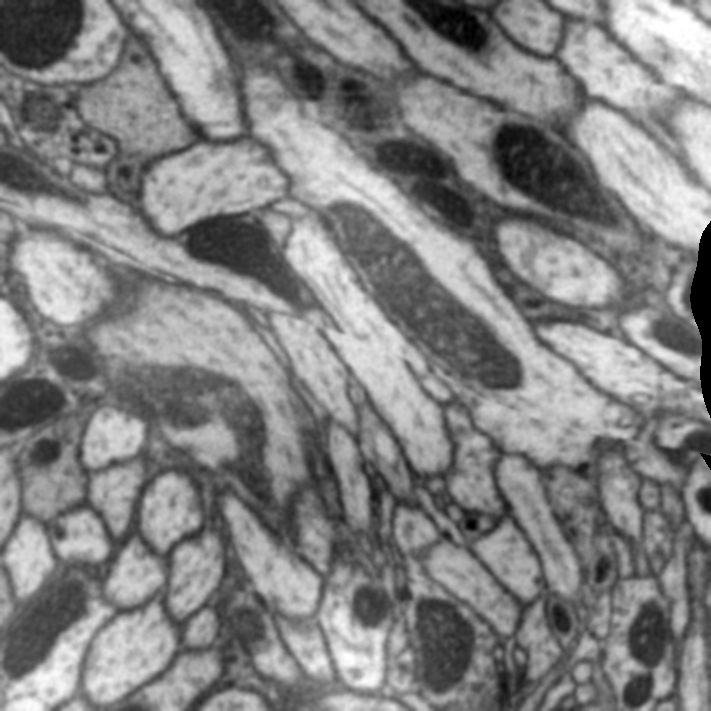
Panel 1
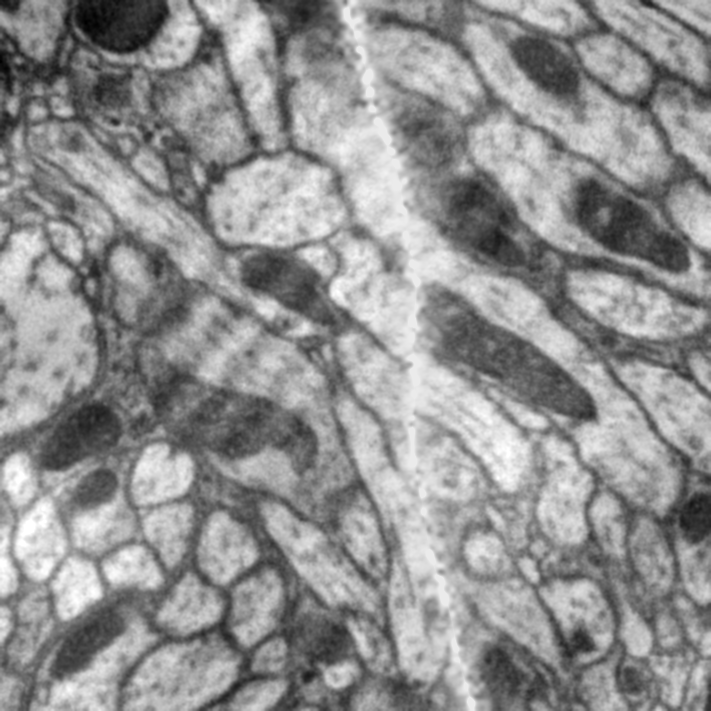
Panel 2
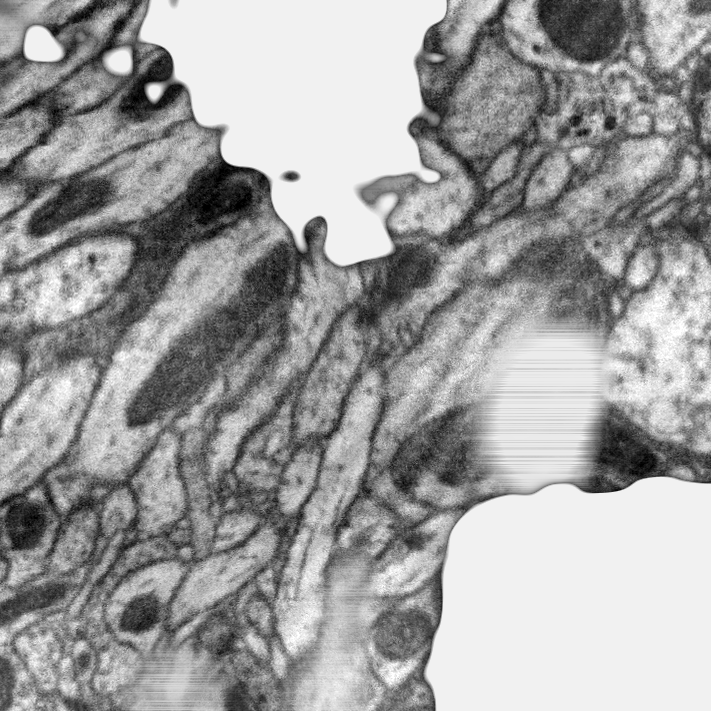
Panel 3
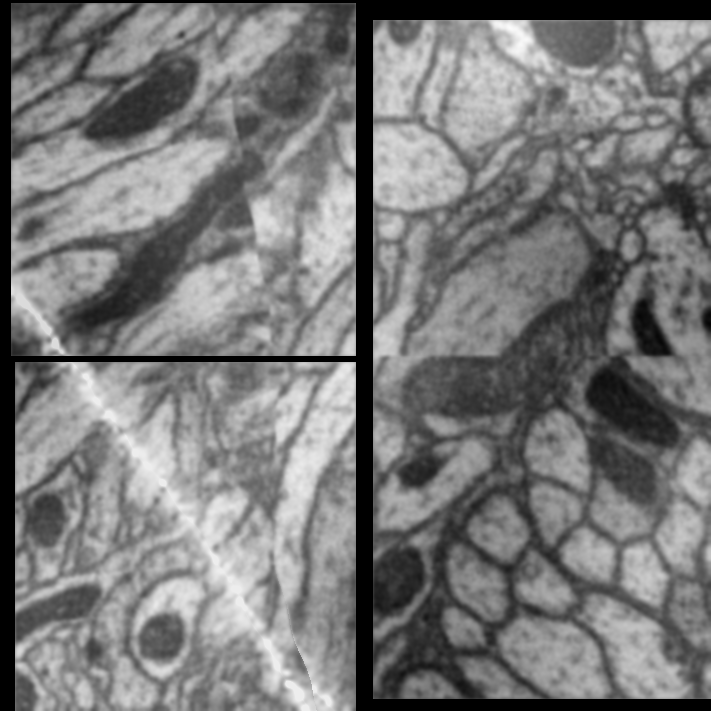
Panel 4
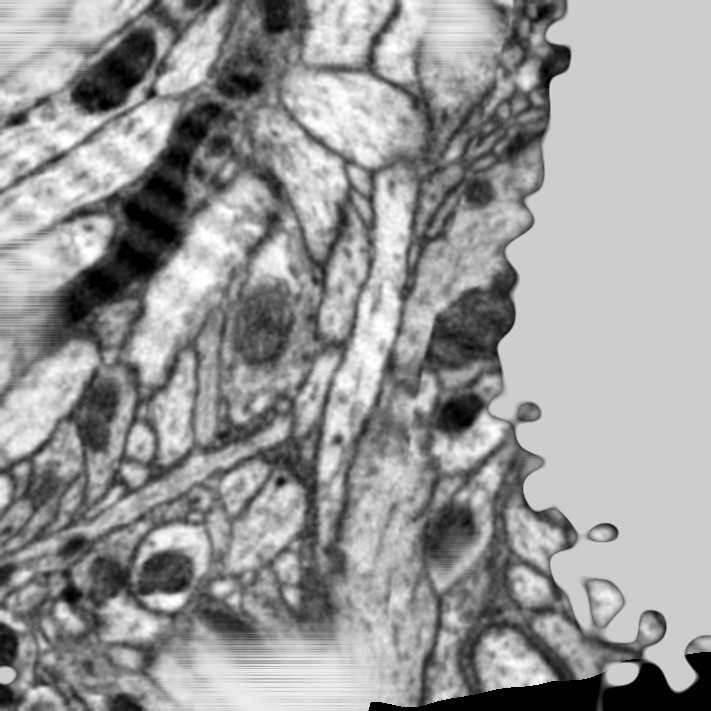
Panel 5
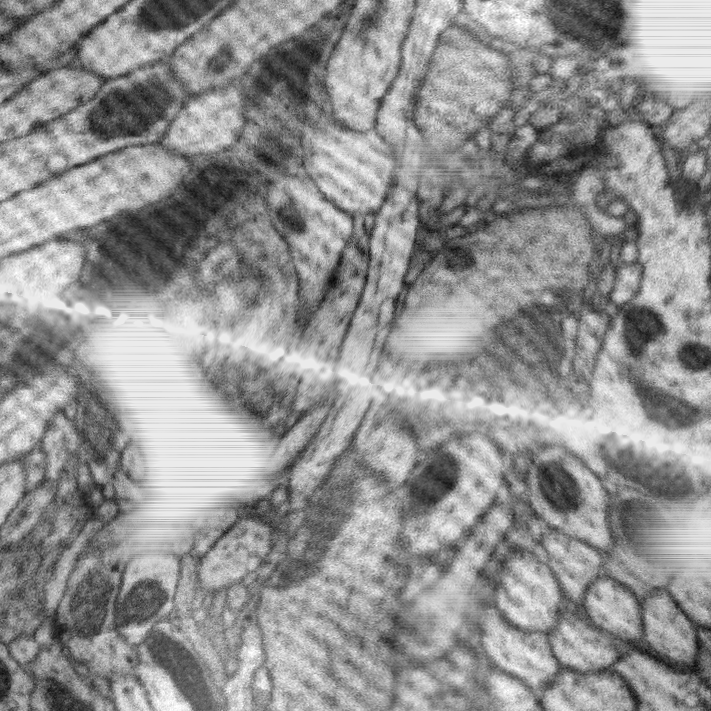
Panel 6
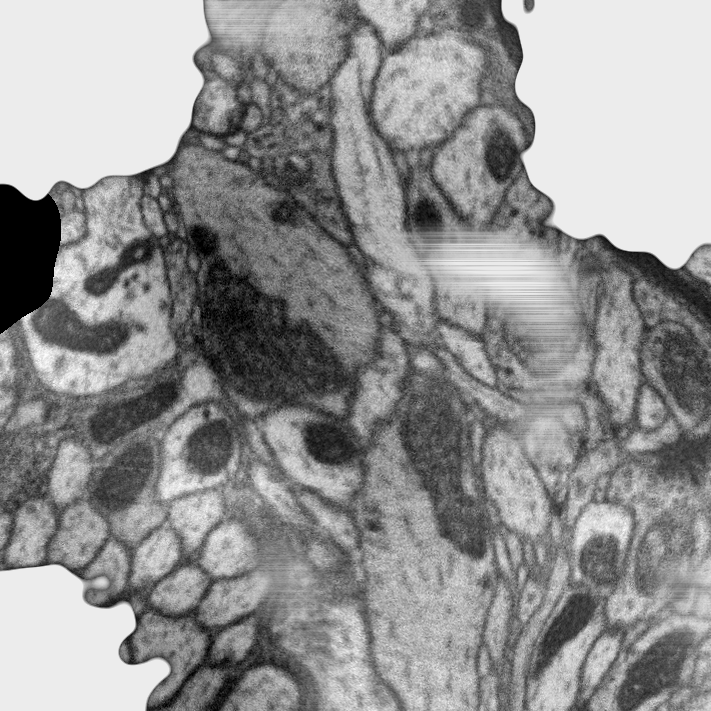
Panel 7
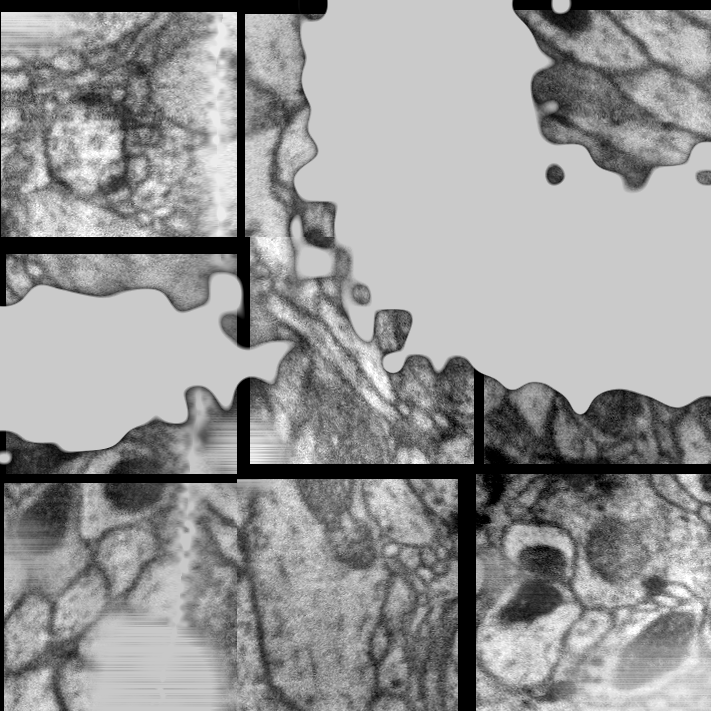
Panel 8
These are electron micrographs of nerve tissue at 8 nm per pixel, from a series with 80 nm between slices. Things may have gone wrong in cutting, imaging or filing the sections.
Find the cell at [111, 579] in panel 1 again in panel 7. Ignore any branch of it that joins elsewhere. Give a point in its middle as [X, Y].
[179, 595]

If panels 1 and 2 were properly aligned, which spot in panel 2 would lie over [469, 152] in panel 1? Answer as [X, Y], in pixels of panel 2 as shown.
[527, 191]

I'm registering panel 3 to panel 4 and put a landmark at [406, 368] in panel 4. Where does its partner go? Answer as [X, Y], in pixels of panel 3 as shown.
[399, 440]

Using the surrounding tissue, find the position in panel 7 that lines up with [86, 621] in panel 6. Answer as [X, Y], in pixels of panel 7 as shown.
[653, 582]

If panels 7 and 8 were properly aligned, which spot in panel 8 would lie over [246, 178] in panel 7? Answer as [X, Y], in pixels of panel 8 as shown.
[131, 231]

